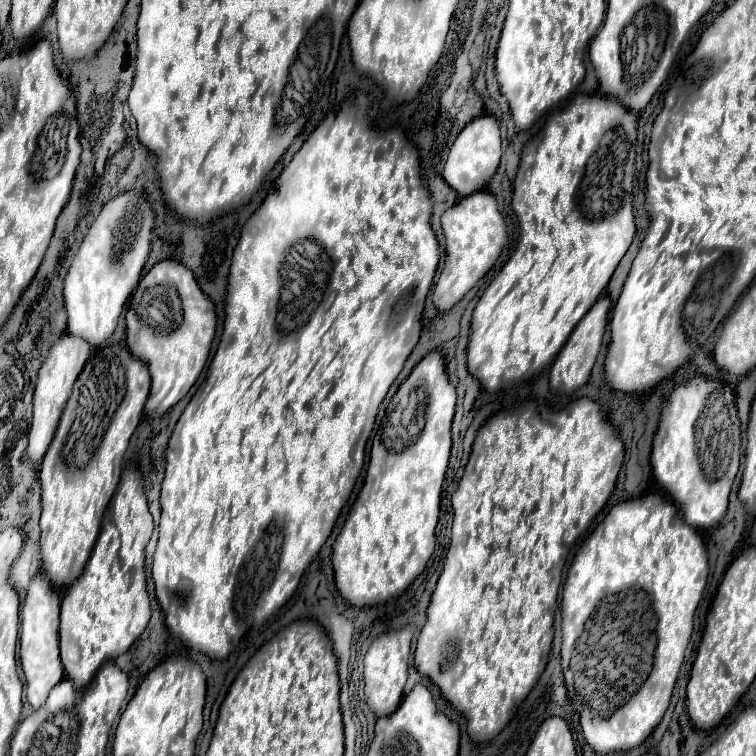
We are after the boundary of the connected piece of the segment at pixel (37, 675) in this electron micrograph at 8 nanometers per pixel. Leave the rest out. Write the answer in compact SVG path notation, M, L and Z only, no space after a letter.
M40 571L30 581L20 611L20 663L26 677L26 697L34 709L38 709L46 701L50 689L64 679L64 667L58 655L58 615L60 595L52 589L48 577Z

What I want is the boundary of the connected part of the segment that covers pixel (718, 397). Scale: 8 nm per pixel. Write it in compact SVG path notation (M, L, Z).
M694 373L686 383L680 383L670 393L662 407L658 429L652 443L652 473L658 485L662 485L670 497L680 503L684 521L698 529L708 529L716 525L728 507L728 495L740 465L740 419L736 413L734 389L722 381Z

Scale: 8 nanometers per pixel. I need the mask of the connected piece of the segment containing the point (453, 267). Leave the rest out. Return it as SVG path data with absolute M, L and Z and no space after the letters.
M488 191L472 193L460 199L442 215L442 231L446 237L446 261L444 271L432 293L432 301L438 311L448 311L456 305L496 263L506 245L506 223L498 211L496 197Z

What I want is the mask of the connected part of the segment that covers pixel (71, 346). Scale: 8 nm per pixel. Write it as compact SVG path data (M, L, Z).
M64 333L54 347L50 347L48 357L44 359L40 371L38 371L38 381L34 387L34 417L32 417L32 427L28 433L28 455L30 459L38 465L44 457L44 453L48 451L48 445L56 433L62 409L72 393L72 385L78 379L86 359L90 355L90 345L82 339L82 337L74 337L70 333Z

